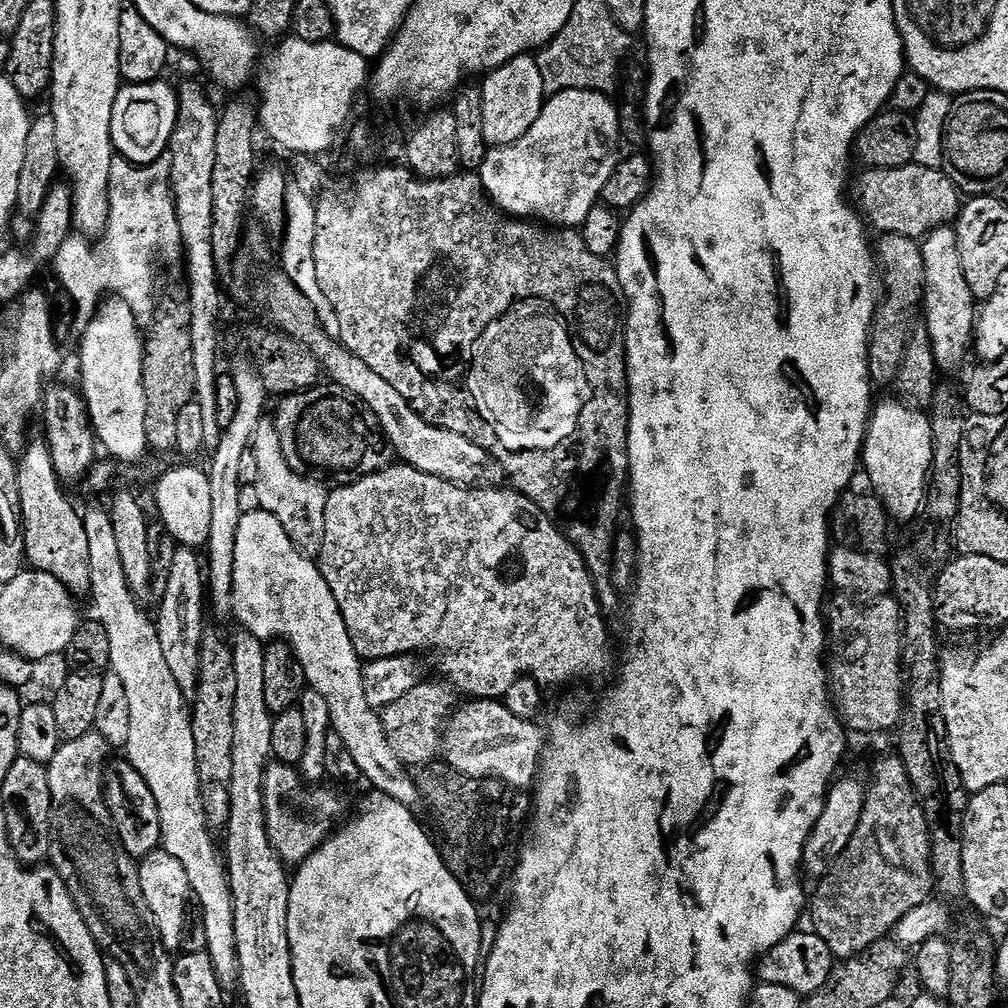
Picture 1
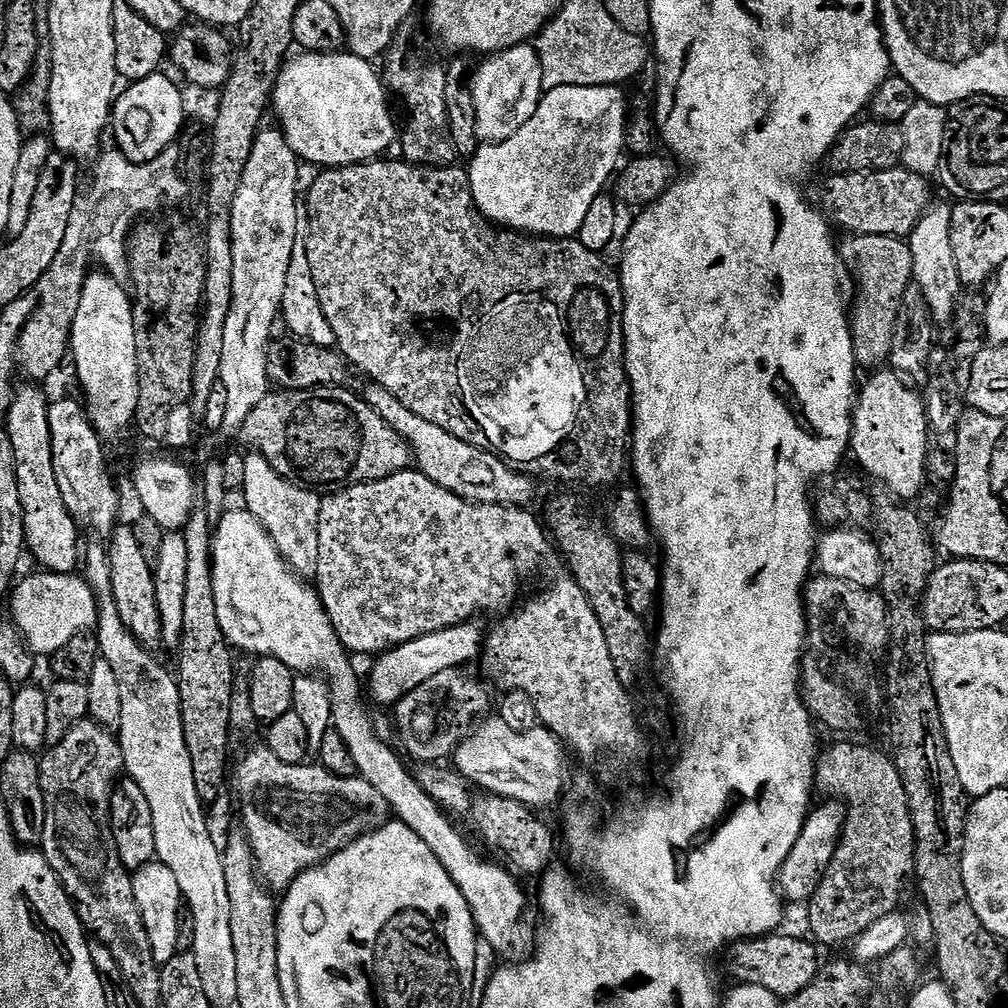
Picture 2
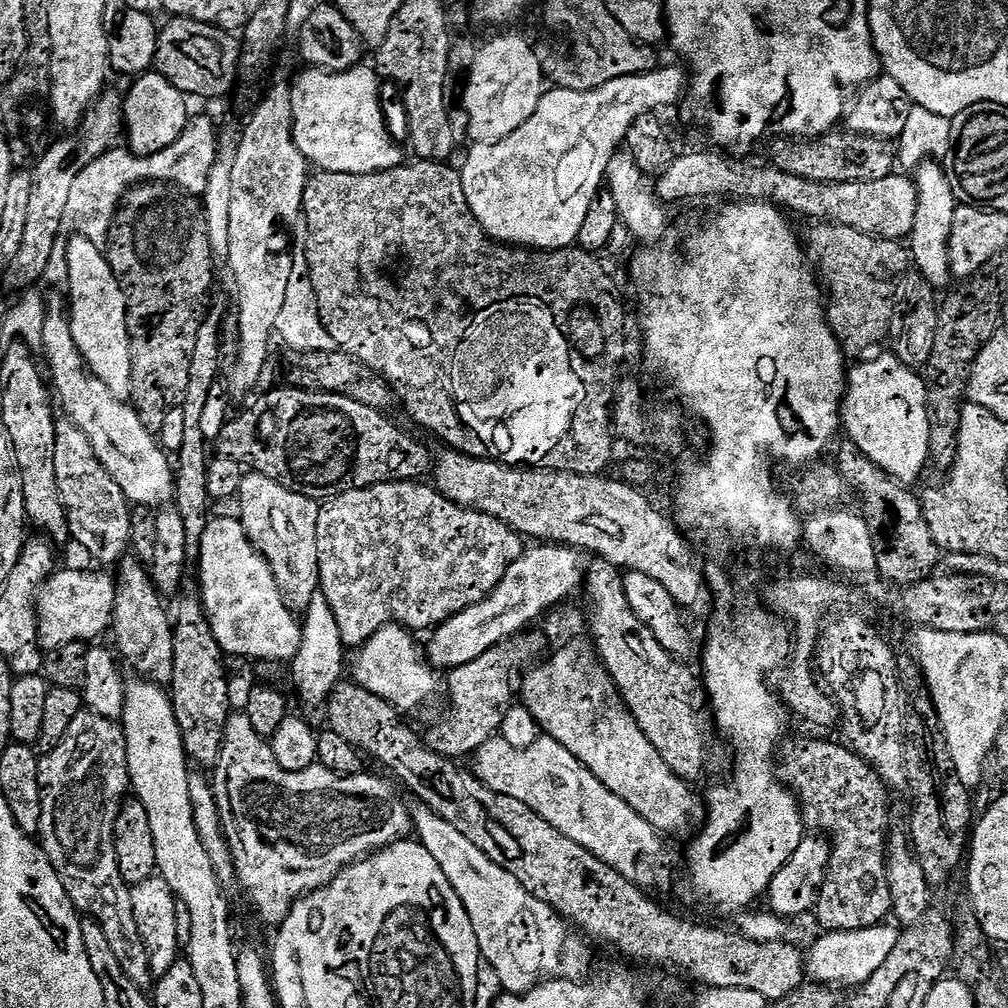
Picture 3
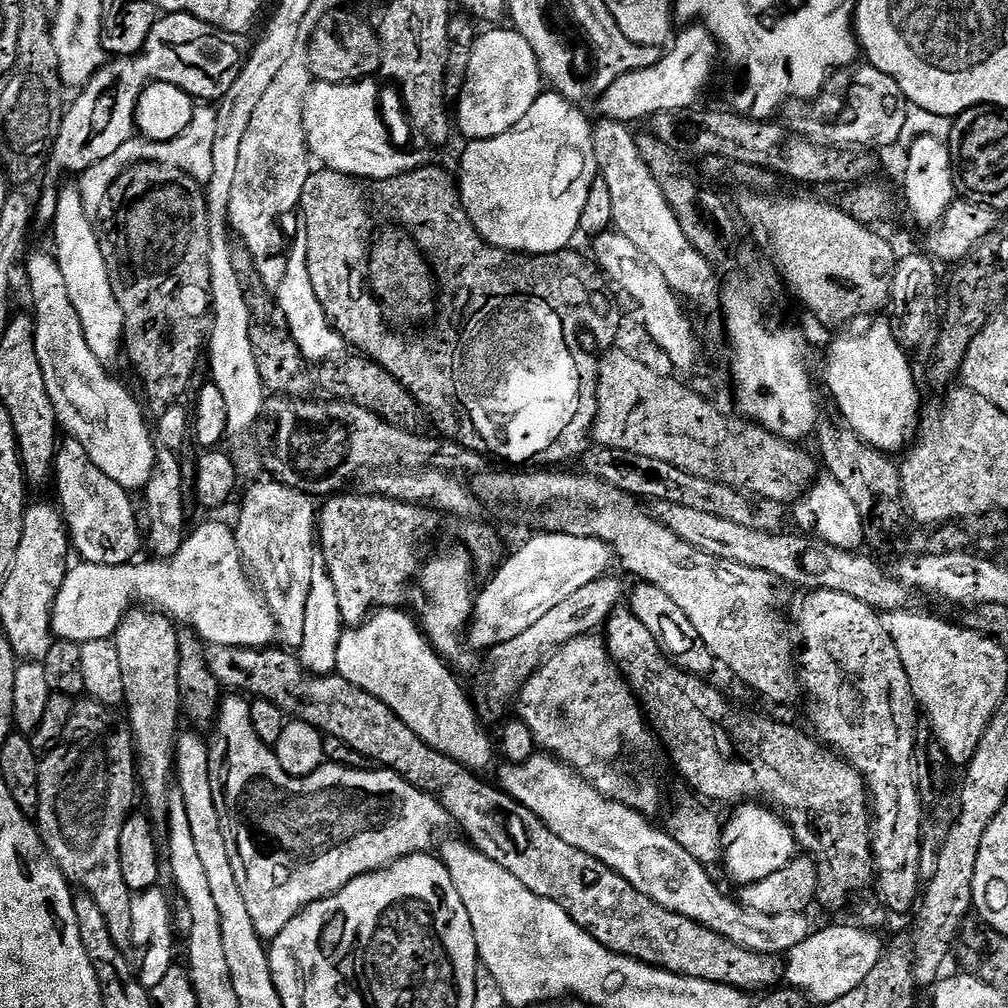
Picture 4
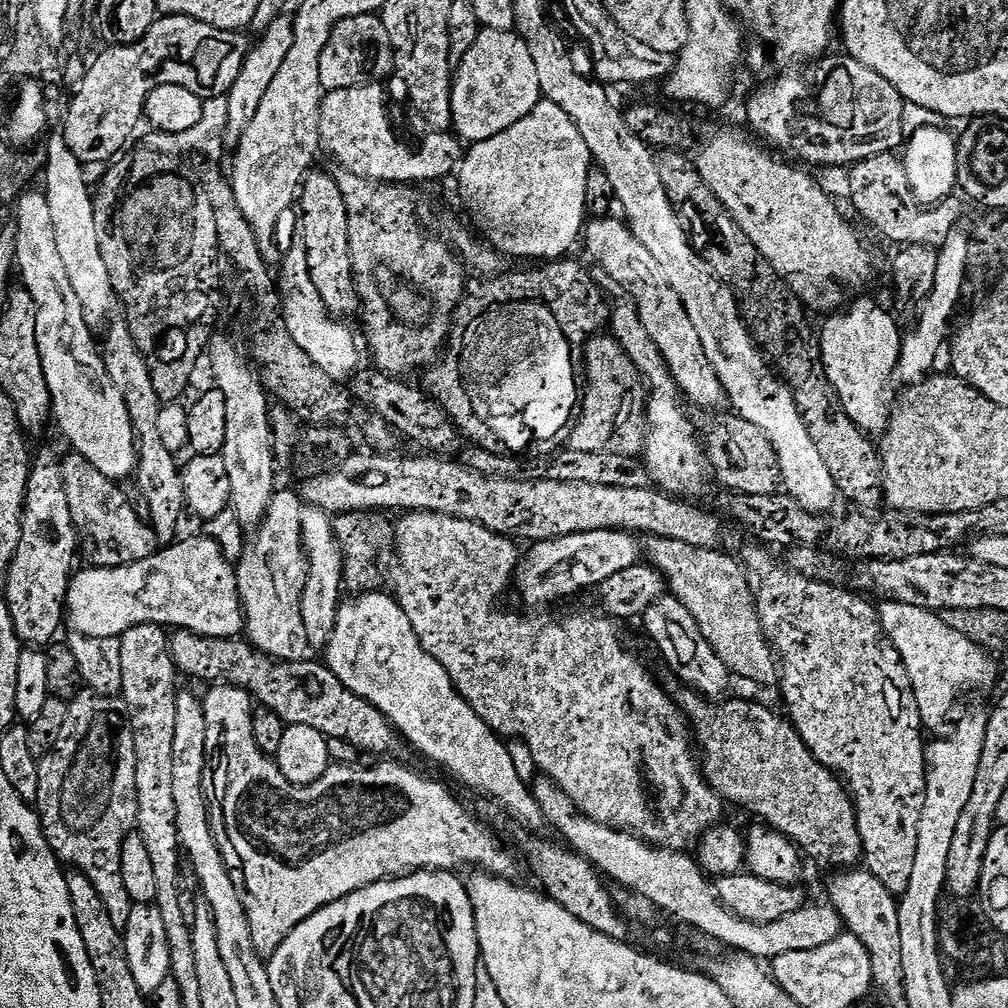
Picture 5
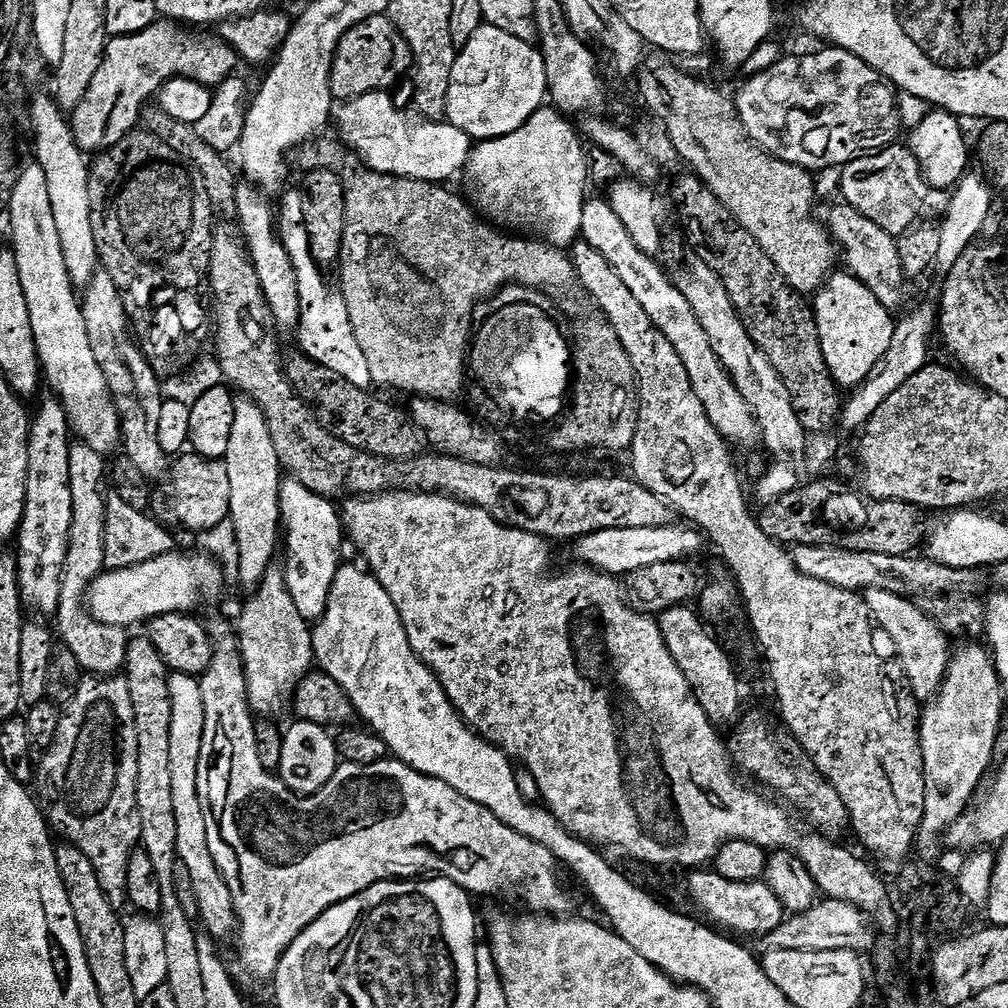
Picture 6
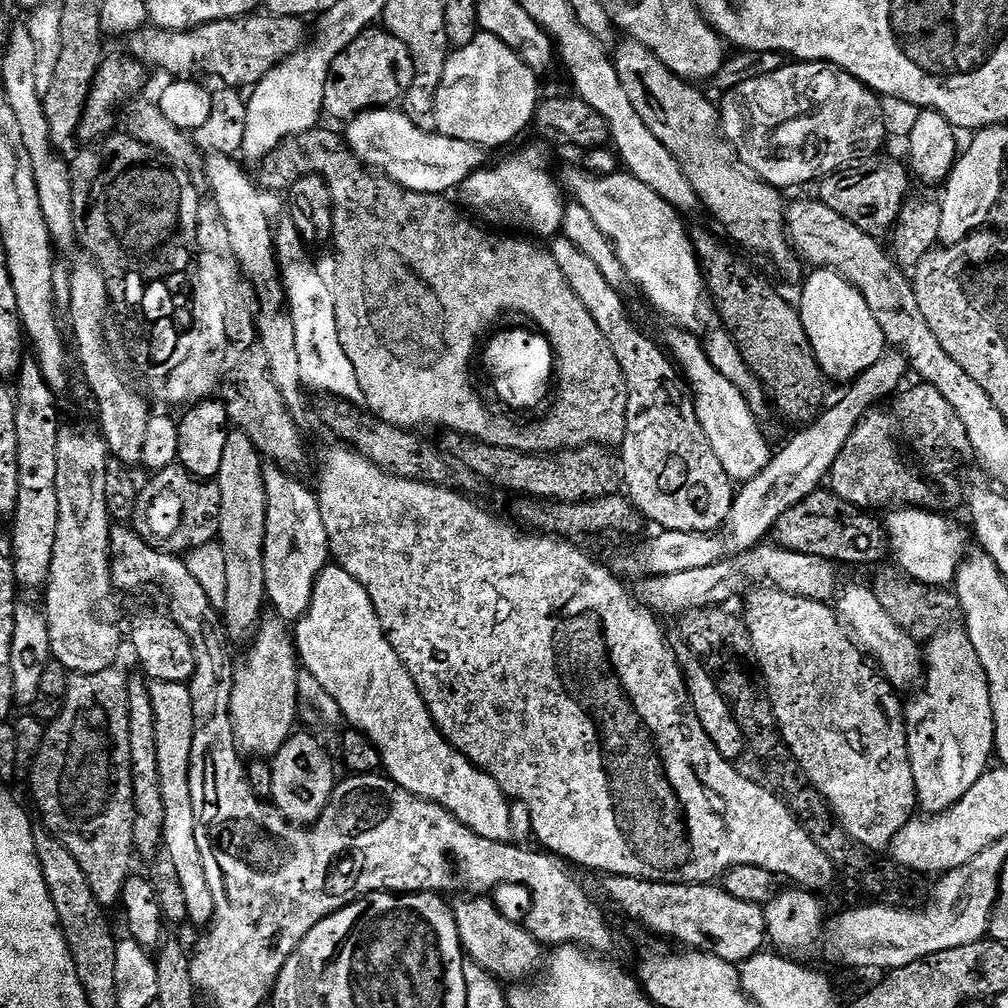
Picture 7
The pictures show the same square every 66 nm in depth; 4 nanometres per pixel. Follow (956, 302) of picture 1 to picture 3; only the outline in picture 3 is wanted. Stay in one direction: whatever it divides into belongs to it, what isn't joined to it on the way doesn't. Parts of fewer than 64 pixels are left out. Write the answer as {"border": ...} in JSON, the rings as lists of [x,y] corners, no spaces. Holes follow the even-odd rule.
{"border":[[[935,159],[919,164],[914,169],[914,179],[918,190],[918,212],[914,214],[914,230],[910,237],[910,260],[915,271],[922,273],[933,288],[944,290],[949,287],[948,280],[953,279],[952,267],[948,261],[948,242],[958,201],[952,193],[948,175],[944,173],[943,163]]]}

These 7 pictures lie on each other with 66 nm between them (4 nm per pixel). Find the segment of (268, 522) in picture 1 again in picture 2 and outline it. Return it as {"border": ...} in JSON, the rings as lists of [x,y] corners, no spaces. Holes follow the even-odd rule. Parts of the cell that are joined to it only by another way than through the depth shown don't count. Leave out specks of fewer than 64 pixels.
{"border":[[[225,511],[214,528],[212,537],[212,581],[214,582],[214,602],[218,610],[218,622],[222,626],[222,634],[232,645],[233,649],[253,652],[253,657],[273,656],[280,659],[296,674],[323,674],[330,681],[332,690],[332,728],[342,734],[342,742],[346,742],[346,750],[354,758],[358,775],[361,780],[370,782],[382,798],[386,798],[389,809],[398,815],[399,823],[410,826],[426,846],[442,862],[442,866],[450,874],[450,878],[458,886],[458,890],[466,898],[476,923],[476,931],[490,946],[494,946],[497,957],[508,962],[523,962],[533,955],[534,932],[528,929],[524,921],[524,892],[516,885],[517,877],[507,867],[499,863],[487,864],[466,841],[460,837],[460,832],[452,828],[453,821],[442,811],[440,805],[422,790],[415,775],[400,761],[399,756],[390,748],[376,732],[374,716],[368,713],[365,693],[362,691],[362,680],[356,677],[352,669],[350,653],[332,625],[324,604],[320,601],[320,593],[315,587],[307,588],[305,581],[289,568],[288,563],[281,558],[276,543],[270,538],[257,516],[249,511]]]}

